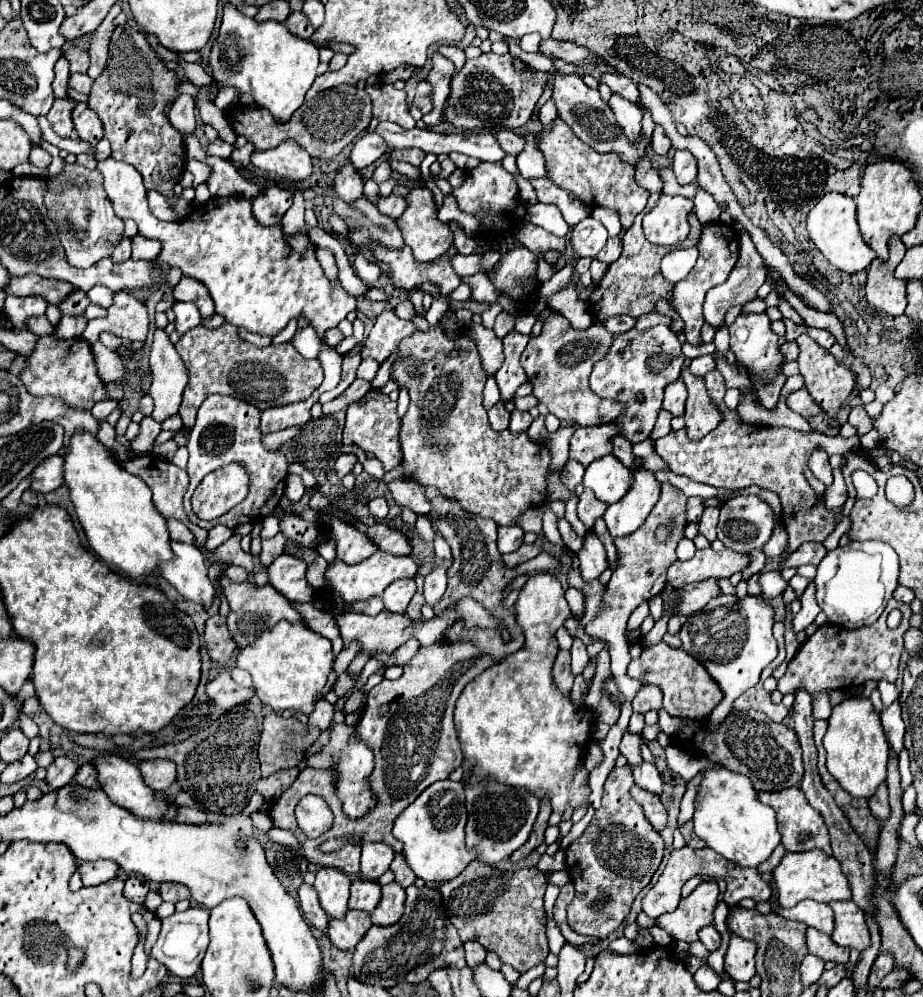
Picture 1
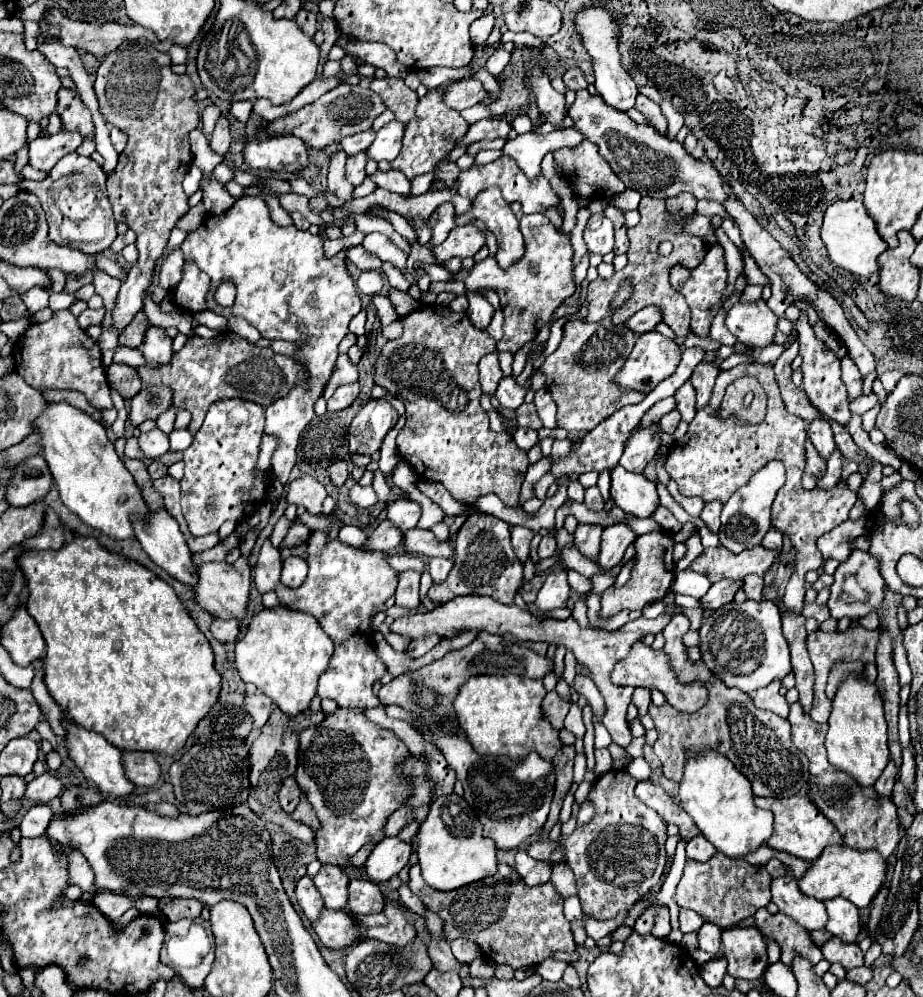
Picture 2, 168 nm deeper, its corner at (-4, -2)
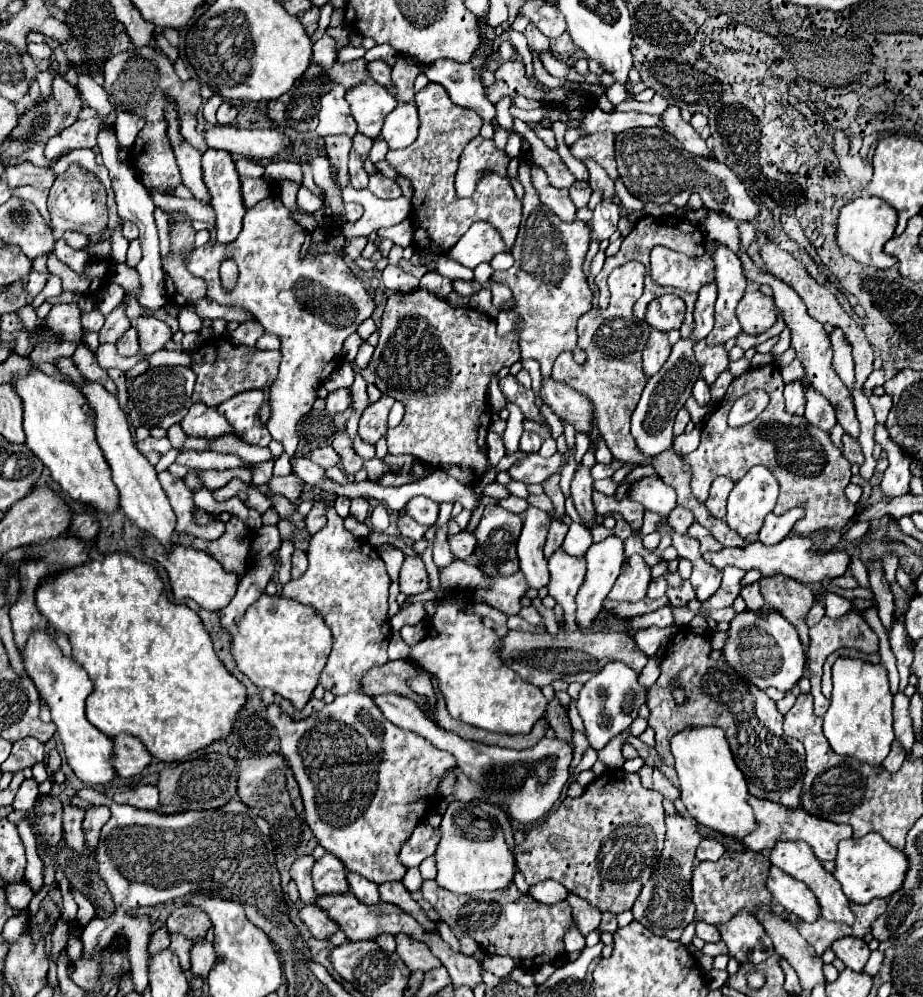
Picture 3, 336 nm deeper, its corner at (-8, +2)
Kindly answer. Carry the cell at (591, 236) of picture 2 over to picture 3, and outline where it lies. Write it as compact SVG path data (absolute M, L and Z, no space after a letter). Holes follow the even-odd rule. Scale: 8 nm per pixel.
M602 200L596 208L594 208L594 218L592 218L592 230L594 230L594 236L598 240L608 240L616 228L618 228L618 218L620 218L620 212L618 212L618 206L614 202L606 202Z

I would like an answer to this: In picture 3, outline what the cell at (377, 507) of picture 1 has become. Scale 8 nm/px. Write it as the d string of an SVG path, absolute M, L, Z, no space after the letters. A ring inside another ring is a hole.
M416 496L406 504L406 510L408 510L408 516L412 516L416 522L420 522L424 526L432 526L432 524L436 524L440 504L426 496Z

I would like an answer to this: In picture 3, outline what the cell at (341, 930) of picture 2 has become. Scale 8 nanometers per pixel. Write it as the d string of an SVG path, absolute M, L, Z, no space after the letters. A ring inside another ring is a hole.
M298 902L298 918L308 926L310 934L318 940L326 940L328 936L332 936L338 928L336 922L332 922L324 910L316 910L316 906L310 906L310 904L302 904Z

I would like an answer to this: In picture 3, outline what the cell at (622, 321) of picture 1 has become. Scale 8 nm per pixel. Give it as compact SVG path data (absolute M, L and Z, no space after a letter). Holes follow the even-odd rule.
M664 294L650 302L648 312L646 312L646 322L648 326L660 330L660 332L670 332L674 328L680 328L684 322L684 302L674 296L674 294Z

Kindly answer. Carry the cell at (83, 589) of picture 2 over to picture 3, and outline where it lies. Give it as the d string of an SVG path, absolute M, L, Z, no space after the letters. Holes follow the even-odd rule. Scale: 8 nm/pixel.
M124 552L108 554L108 556L104 556L102 562L90 560L90 562L82 564L82 566L72 568L72 570L64 570L64 574L52 578L50 582L44 582L40 586L40 590L36 592L36 604L38 604L38 610L48 618L50 626L56 632L64 632L70 638L72 658L78 664L82 664L84 670L88 672L88 676L92 678L94 692L86 700L86 716L106 736L114 738L120 732L128 732L128 734L140 738L144 742L146 750L154 758L158 758L160 762L180 762L184 756L188 756L192 752L198 752L200 748L206 748L216 740L228 738L228 734L232 732L232 726L236 722L236 714L242 710L242 706L246 702L246 688L232 674L228 674L224 664L218 660L218 656L214 652L214 646L212 646L212 640L210 640L210 634L204 630L200 616L196 612L192 612L186 604L176 604L176 602L168 600L164 584L162 584L160 576L158 576L158 572L154 570L152 564L140 562L140 560L136 560L136 558L132 558L130 554L124 554Z

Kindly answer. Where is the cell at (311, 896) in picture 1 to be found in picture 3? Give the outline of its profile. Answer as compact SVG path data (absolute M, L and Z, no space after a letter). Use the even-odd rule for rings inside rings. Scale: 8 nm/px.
M300 856L300 858L296 858L296 862L290 868L290 878L298 886L300 900L306 904L314 904L314 898L316 898L316 890L312 888L312 878L310 878L312 864L314 864L312 856Z

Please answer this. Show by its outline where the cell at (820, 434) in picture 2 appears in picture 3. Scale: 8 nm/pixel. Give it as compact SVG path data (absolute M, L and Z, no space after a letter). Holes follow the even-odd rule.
M810 386L806 388L806 414L804 414L804 418L826 432L830 432L832 426L836 424L836 412L832 410L830 402L822 394L816 394L816 390L812 390Z

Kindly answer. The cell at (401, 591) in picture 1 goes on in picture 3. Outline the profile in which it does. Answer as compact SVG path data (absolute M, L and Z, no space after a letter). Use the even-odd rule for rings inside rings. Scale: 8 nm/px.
M406 556L402 570L400 570L400 592L406 596L426 592L430 588L428 584L428 572L424 568L424 562L420 556Z

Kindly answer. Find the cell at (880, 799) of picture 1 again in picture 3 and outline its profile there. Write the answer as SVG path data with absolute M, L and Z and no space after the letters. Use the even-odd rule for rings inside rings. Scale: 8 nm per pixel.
M894 740L892 750L890 750L890 754L888 754L888 758L884 760L884 764L882 764L882 766L884 766L888 772L896 772L896 770L900 770L900 766L902 766L904 758L906 758L906 750L900 746L900 742L898 742L898 740Z

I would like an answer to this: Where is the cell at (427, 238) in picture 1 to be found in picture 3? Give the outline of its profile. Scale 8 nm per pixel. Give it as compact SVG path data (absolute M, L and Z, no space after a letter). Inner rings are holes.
M474 222L448 252L448 258L474 270L478 264L490 262L498 252L508 252L500 232L488 222Z

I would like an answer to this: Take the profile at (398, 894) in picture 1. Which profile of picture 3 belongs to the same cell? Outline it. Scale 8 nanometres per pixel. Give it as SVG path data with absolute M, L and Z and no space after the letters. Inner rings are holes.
M398 934L396 936L398 942L398 956L404 960L404 964L414 972L414 970L422 970L428 972L432 968L440 968L440 960L428 950L428 946L424 942L418 942L414 938L406 938L406 934Z

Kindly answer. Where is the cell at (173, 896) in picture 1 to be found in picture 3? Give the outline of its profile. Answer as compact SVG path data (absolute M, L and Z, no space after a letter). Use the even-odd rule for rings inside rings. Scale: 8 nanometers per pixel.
M180 906L176 908L168 918L168 932L184 934L186 938L204 938L210 930L212 922L202 910L196 910L192 906Z

